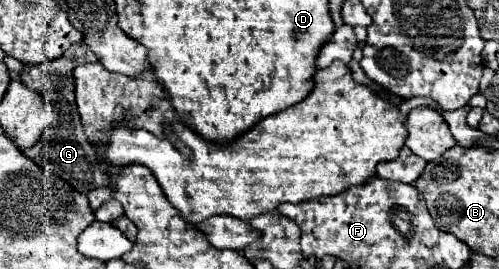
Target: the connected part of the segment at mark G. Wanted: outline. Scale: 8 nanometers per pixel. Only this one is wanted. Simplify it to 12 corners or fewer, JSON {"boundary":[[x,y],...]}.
{"boundary":[[83,54],[25,66],[21,82],[57,114],[23,150],[89,194],[109,178],[85,138],[73,70]]}

